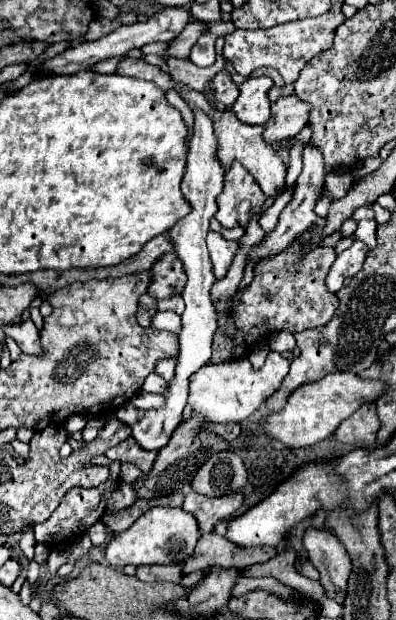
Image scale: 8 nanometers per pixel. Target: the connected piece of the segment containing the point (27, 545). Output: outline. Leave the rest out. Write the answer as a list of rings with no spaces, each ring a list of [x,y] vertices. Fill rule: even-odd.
[[[27,527],[22,532],[22,537],[20,539],[19,546],[29,560],[33,559],[34,557],[34,546],[36,544],[34,542],[36,541],[34,539],[33,528]]]

